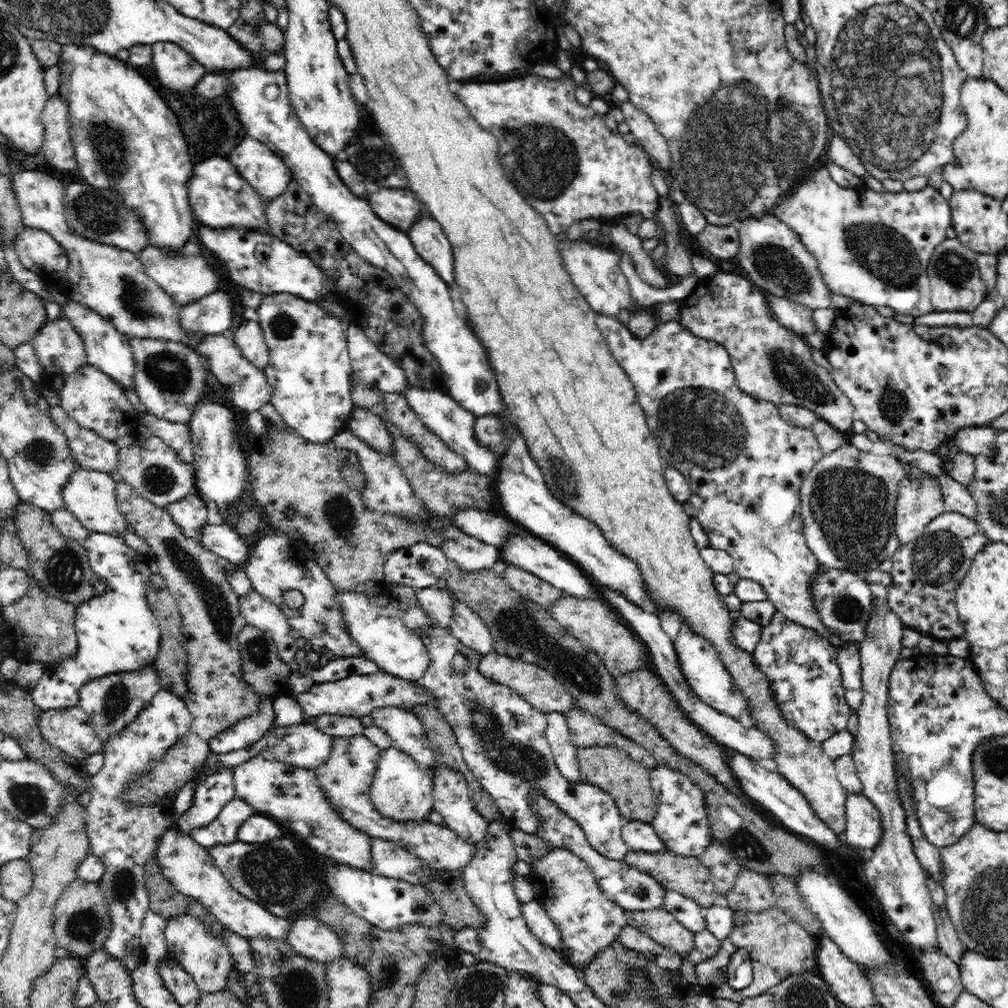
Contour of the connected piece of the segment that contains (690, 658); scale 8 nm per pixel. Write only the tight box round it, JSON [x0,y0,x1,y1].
[673,622,752,728]

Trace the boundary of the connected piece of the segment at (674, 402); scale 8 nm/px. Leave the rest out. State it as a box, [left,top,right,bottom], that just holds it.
[596,313,844,647]

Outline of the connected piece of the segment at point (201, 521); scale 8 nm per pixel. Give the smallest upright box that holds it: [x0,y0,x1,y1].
[166,494,208,541]

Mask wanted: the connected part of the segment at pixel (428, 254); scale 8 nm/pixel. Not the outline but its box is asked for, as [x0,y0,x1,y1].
[408,211,454,284]

